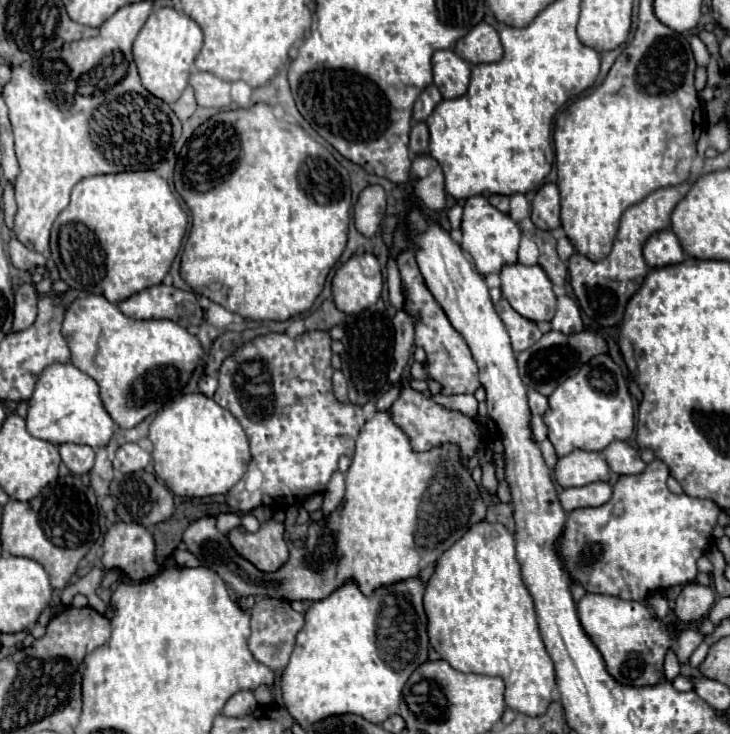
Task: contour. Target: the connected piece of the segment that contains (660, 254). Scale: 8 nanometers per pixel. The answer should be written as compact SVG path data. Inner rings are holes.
M660 230L652 234L644 244L644 260L650 268L668 266L684 260L678 236L672 230Z

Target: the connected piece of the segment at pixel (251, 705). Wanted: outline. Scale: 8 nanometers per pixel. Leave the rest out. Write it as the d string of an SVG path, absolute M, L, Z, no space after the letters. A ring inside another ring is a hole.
M244 690L244 692L238 692L238 694L234 694L228 702L226 702L226 706L222 708L222 714L224 716L230 716L230 718L242 718L242 716L248 716L248 714L252 714L254 710L256 710L256 700L254 700L254 694L252 692L248 692L248 690Z

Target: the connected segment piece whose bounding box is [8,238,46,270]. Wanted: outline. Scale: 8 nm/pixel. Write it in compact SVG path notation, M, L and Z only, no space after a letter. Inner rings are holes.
M18 238L10 240L8 252L10 252L10 260L12 260L14 268L18 268L18 270L30 270L36 264L44 264L46 262L46 258L42 254L34 252L34 250L28 250Z

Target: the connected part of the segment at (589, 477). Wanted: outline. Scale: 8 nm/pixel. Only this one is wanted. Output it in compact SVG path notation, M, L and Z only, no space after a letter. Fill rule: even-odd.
M574 450L558 458L554 466L554 476L562 488L572 488L572 486L586 486L590 482L608 480L610 468L600 452Z

